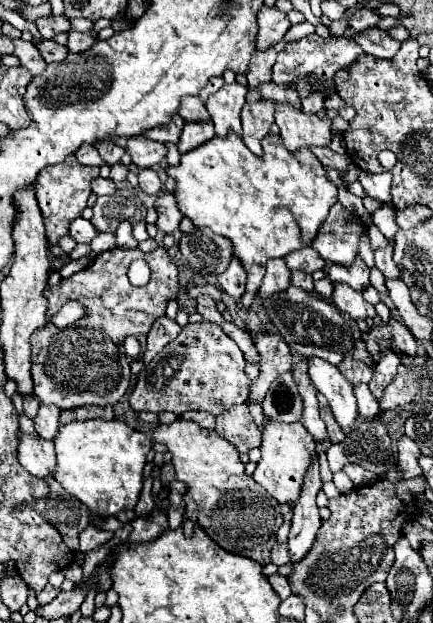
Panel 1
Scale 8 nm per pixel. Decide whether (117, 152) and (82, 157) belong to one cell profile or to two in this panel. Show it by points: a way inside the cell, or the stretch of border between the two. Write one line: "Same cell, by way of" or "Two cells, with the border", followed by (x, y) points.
Two cells, with the border (95, 146), (95, 149), (97, 149), (99, 155), (101, 155), (101, 157), (103, 158), (104, 164)

